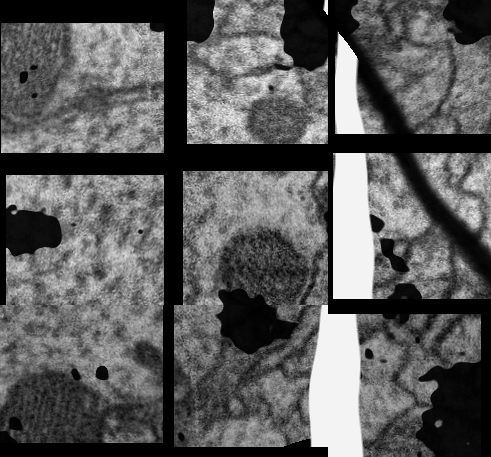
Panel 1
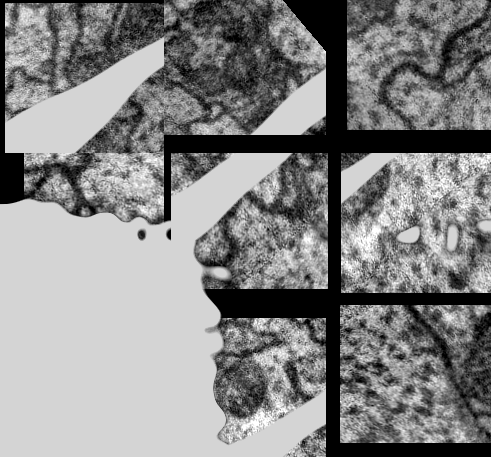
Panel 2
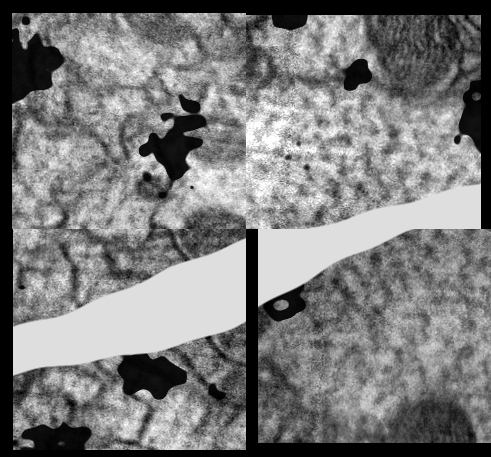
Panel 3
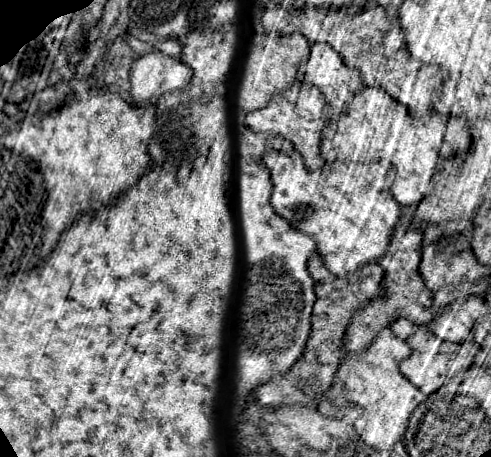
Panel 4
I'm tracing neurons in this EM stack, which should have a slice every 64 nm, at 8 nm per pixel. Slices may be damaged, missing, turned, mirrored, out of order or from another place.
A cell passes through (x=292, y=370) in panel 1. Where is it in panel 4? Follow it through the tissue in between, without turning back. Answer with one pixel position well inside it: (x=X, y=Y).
(x=370, y=377)

